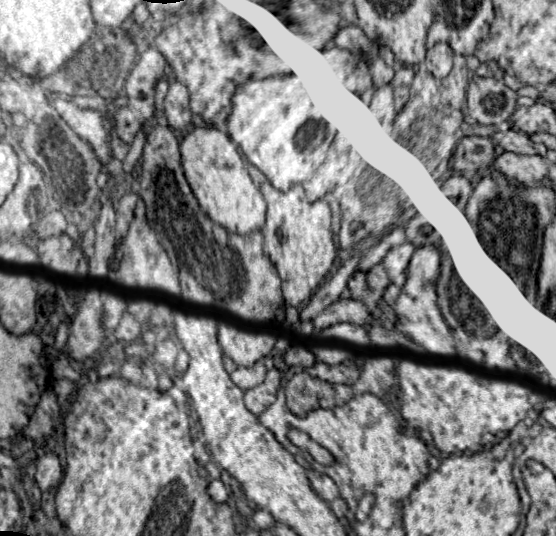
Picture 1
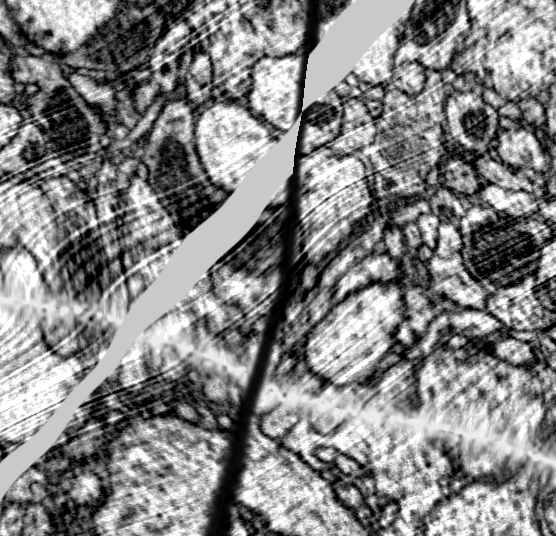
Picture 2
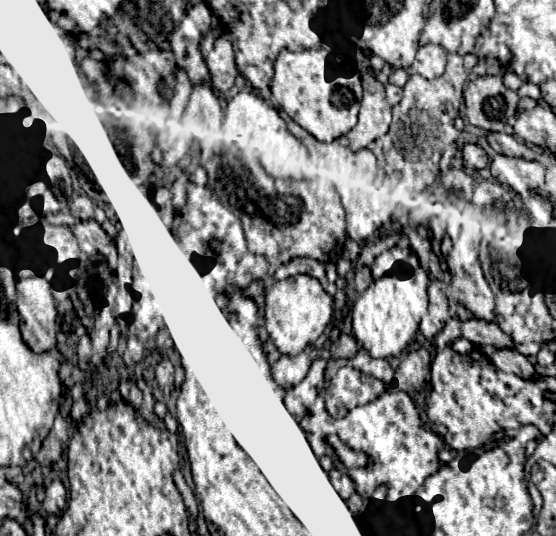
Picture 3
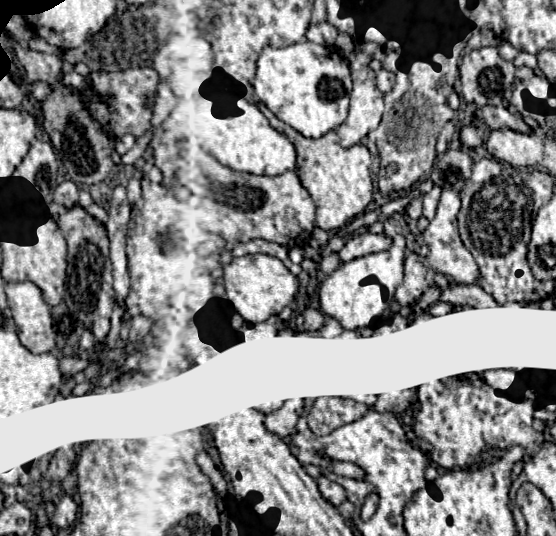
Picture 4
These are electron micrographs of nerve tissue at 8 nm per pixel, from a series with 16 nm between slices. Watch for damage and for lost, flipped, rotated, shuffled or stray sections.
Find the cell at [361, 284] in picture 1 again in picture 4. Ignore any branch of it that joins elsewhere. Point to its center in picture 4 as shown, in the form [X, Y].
[357, 294]

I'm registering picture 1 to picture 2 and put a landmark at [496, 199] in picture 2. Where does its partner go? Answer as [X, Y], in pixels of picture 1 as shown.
[508, 164]

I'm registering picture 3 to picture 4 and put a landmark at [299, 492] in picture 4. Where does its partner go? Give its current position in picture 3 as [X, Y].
[269, 513]

